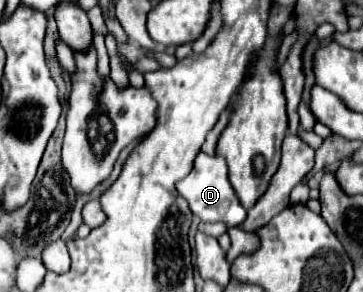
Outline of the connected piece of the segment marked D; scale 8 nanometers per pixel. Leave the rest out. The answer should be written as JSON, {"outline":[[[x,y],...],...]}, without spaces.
{"outline":[[[201,152],[195,158],[193,170],[177,182],[177,192],[189,202],[191,212],[203,222],[223,222],[227,226],[237,226],[245,218],[245,210],[233,196],[233,188],[227,178],[227,164],[219,156],[207,156]]]}

